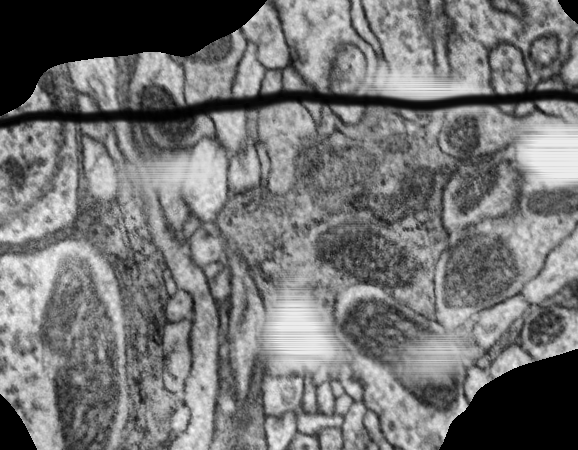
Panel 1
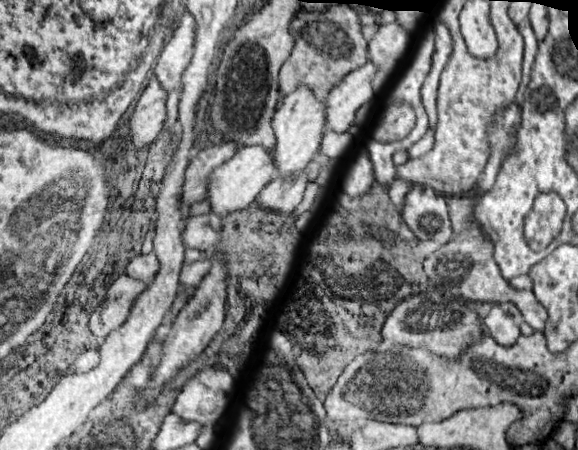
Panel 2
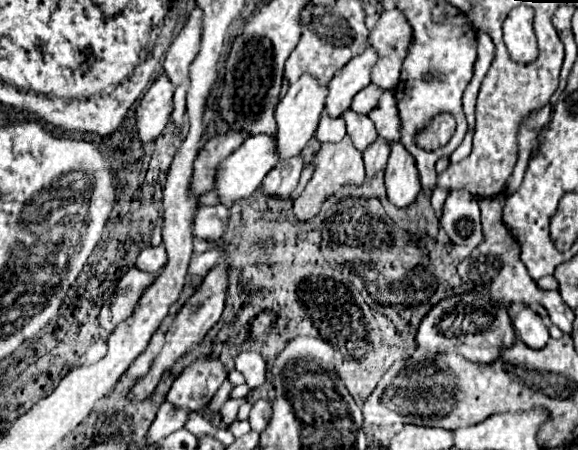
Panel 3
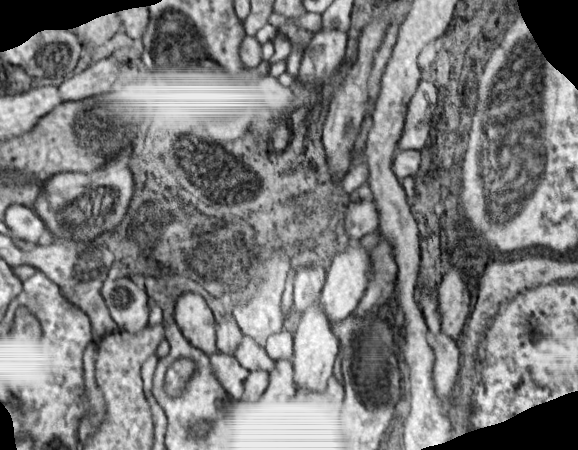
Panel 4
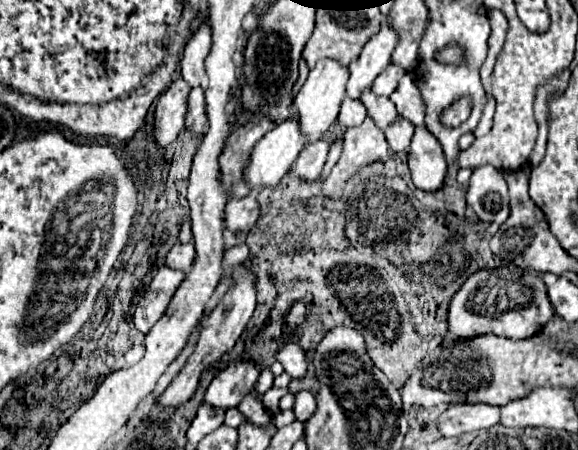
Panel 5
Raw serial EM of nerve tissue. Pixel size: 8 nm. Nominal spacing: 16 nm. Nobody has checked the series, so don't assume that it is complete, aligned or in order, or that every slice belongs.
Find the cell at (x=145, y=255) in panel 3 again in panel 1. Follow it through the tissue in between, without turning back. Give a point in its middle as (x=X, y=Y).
(x=180, y=307)

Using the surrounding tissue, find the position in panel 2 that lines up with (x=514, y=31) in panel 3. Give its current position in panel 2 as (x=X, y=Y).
(x=471, y=23)

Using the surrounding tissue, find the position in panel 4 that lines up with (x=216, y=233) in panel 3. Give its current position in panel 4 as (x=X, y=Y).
(x=354, y=209)

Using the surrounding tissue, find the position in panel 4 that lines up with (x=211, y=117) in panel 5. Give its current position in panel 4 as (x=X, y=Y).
(x=414, y=306)

